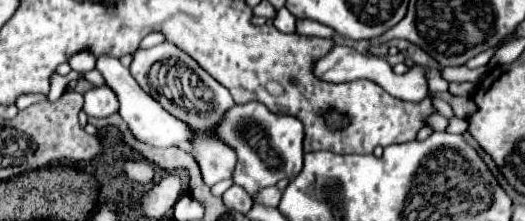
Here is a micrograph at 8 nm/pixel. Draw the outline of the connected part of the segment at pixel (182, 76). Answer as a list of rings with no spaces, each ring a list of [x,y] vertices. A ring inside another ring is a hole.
[[[167,41],[153,49],[135,51],[133,63],[129,69],[135,81],[141,85],[141,89],[147,95],[151,95],[165,111],[169,111],[171,115],[177,115],[179,121],[183,121],[191,129],[193,133],[191,155],[195,157],[201,169],[205,185],[211,187],[223,179],[231,179],[231,173],[237,161],[235,151],[233,147],[229,147],[227,143],[223,143],[219,137],[213,135],[225,111],[231,109],[231,105],[235,105],[235,101],[231,99],[231,93],[219,81],[215,81],[207,71],[203,71],[189,55],[185,55],[181,49],[177,49]]]

